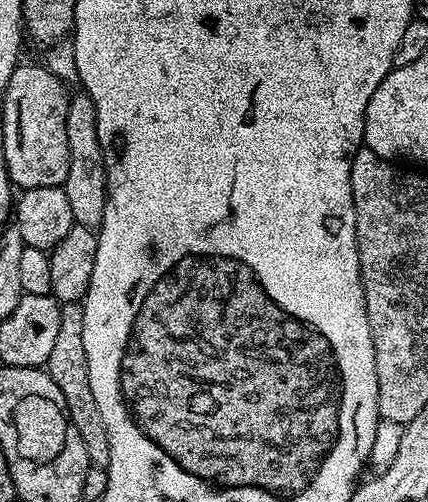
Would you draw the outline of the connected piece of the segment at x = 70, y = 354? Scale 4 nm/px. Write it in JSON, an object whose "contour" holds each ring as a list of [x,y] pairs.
{"contour":[[[79,303],[62,304],[61,329],[58,331],[53,345],[53,353],[49,353],[49,361],[45,364],[45,370],[65,397],[67,412],[77,433],[81,433],[81,442],[85,444],[85,453],[91,458],[94,466],[107,468],[109,465],[109,433],[105,421],[101,421],[101,409],[97,409],[97,400],[94,399],[93,388],[89,385],[89,361],[85,357],[85,337],[83,336],[83,309]]]}

